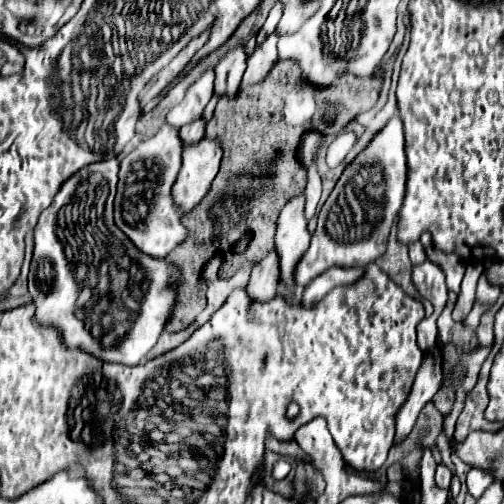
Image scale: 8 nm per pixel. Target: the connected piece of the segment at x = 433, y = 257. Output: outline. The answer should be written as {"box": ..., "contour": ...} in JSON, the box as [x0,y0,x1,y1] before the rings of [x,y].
{"box":[426,245,464,293],"contour":[[[432,245],[426,249],[426,255],[432,263],[436,263],[446,273],[448,289],[454,291],[454,293],[460,293],[460,283],[462,283],[462,277],[464,277],[462,259],[458,255],[452,255],[452,253],[436,251],[436,247],[432,247]]]}

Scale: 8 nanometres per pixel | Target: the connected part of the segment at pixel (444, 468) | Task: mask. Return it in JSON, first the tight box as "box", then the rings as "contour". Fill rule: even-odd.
{"box":[436,465,452,487],"contour":[[[438,465],[436,467],[436,485],[438,487],[450,487],[450,479],[452,479],[452,471],[448,465]]]}

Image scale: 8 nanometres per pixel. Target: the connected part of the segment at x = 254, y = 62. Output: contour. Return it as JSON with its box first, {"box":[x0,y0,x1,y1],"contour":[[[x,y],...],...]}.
{"box":[240,33,278,89],"contour":[[[272,33],[264,43],[260,43],[256,47],[256,51],[252,53],[252,57],[248,59],[248,67],[244,71],[240,89],[248,87],[248,85],[258,85],[266,79],[268,71],[274,67],[274,63],[278,61],[276,57],[276,33]]]}

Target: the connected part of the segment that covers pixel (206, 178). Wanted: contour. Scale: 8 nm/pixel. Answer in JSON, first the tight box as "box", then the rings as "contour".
{"box":[172,139,222,213],"contour":[[[202,139],[196,145],[184,149],[182,169],[172,187],[174,207],[182,213],[190,213],[210,191],[214,177],[218,175],[222,149],[218,141]]]}

